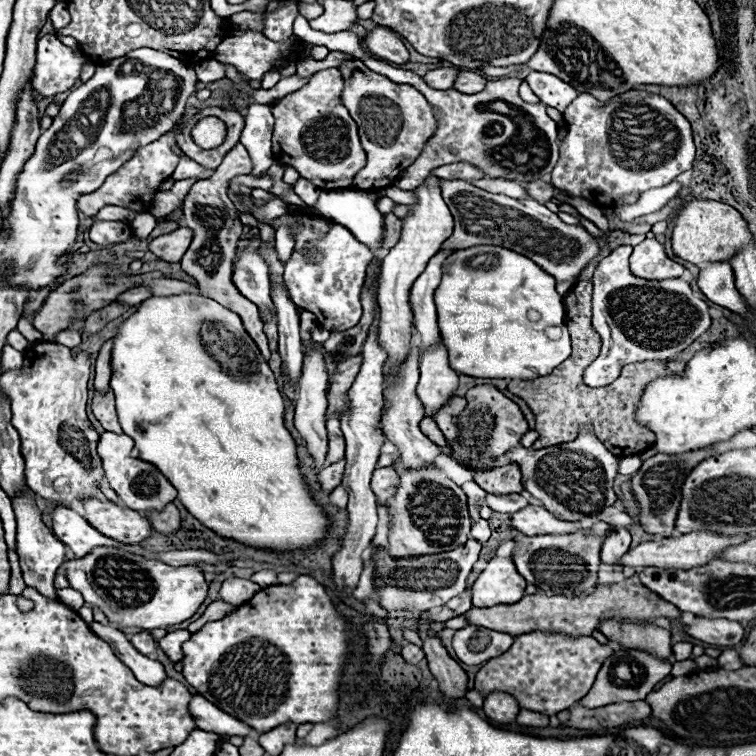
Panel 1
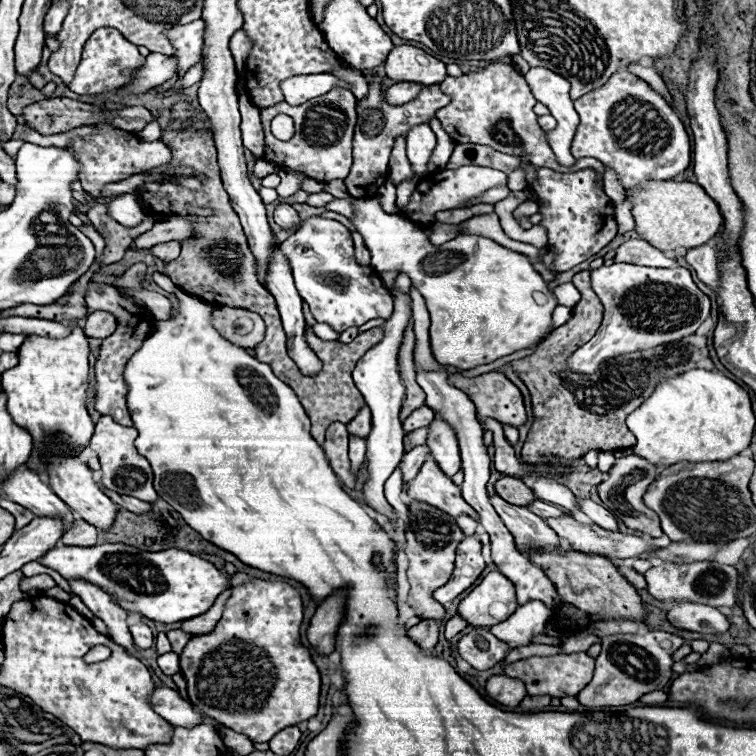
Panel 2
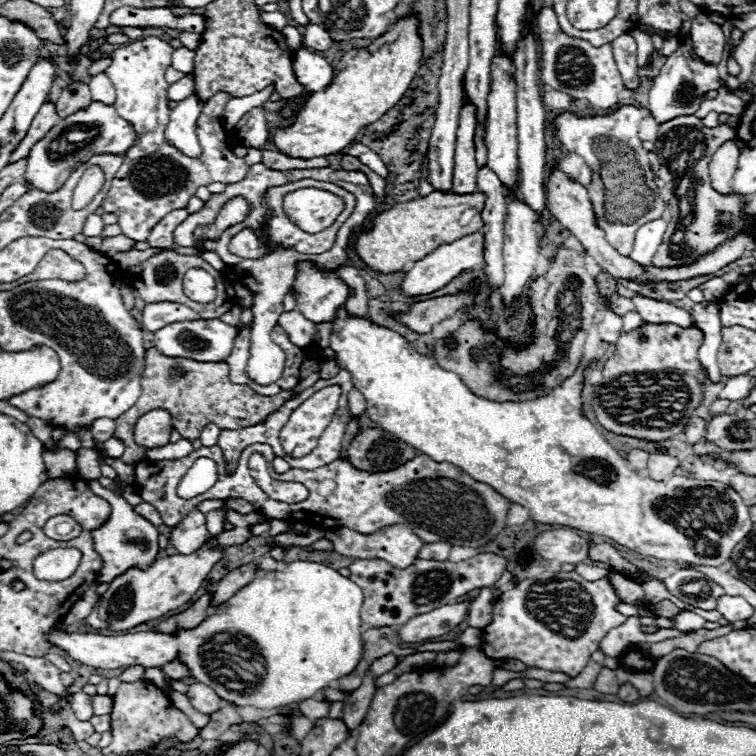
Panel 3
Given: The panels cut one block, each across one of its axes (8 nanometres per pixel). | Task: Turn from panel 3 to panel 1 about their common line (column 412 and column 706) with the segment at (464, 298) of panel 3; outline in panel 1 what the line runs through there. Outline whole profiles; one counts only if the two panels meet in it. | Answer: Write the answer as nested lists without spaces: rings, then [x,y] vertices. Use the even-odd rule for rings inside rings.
[[[618,246],[616,250],[610,252],[610,256],[602,258],[594,270],[594,276],[592,276],[592,284],[594,284],[592,326],[596,332],[600,332],[602,350],[600,350],[598,358],[592,364],[588,364],[588,368],[584,370],[584,384],[586,386],[612,384],[620,376],[622,366],[626,366],[626,364],[644,362],[644,360],[670,360],[676,354],[680,354],[684,348],[688,348],[698,336],[702,336],[710,328],[708,304],[702,298],[694,296],[688,282],[684,282],[682,278],[672,278],[672,280],[638,278],[628,268],[630,254],[632,254],[632,246]]]

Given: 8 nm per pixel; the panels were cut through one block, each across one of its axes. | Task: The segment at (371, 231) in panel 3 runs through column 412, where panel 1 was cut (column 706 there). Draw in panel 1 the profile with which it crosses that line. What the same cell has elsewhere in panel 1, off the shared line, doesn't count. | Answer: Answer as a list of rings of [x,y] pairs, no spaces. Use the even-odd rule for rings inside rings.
[[[690,200],[684,202],[674,218],[672,228],[672,250],[678,258],[692,264],[706,262],[726,262],[734,252],[748,246],[752,242],[752,234],[744,218],[732,206],[716,200]]]

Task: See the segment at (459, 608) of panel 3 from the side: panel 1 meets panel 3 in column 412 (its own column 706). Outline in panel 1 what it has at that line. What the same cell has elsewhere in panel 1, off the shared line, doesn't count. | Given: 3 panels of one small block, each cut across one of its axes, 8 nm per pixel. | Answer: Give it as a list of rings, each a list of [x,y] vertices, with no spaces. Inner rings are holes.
[[[696,616],[692,624],[686,624],[682,626],[686,634],[702,640],[702,642],[708,642],[708,644],[716,644],[716,646],[722,646],[722,648],[732,648],[736,646],[742,636],[744,636],[744,630],[738,622],[732,622],[732,620],[724,620],[724,618],[702,618],[702,616]]]

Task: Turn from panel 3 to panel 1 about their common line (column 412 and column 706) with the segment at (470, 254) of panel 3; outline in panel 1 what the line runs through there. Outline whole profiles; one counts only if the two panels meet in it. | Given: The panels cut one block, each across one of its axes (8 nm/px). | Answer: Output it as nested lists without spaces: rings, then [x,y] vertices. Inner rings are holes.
[[[728,262],[702,264],[698,274],[698,286],[718,306],[724,306],[736,314],[748,314],[748,304],[734,286],[734,272]]]

